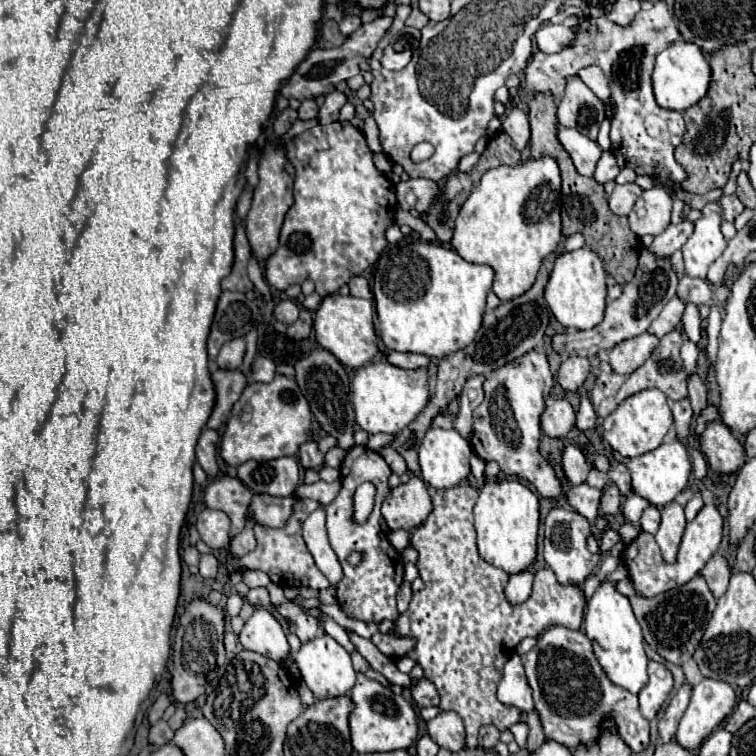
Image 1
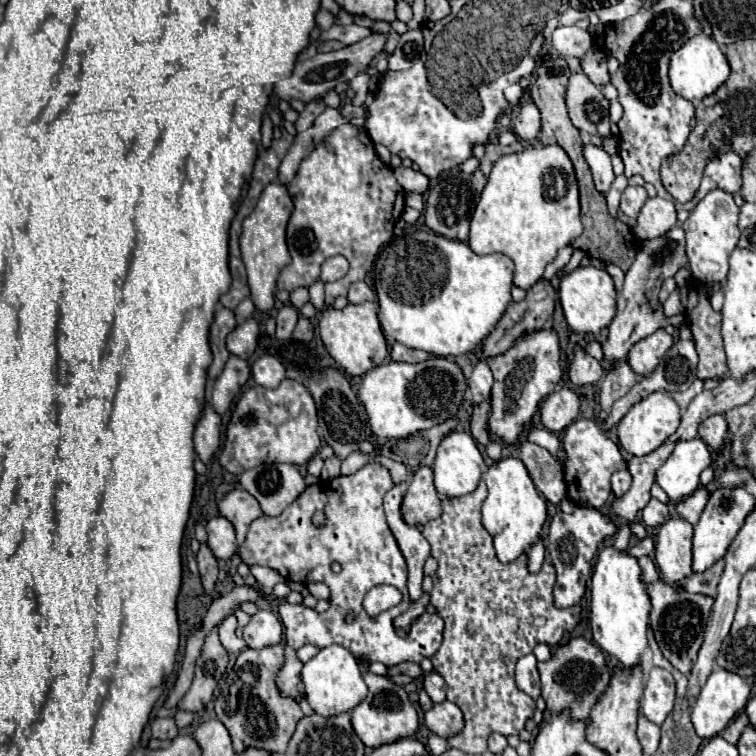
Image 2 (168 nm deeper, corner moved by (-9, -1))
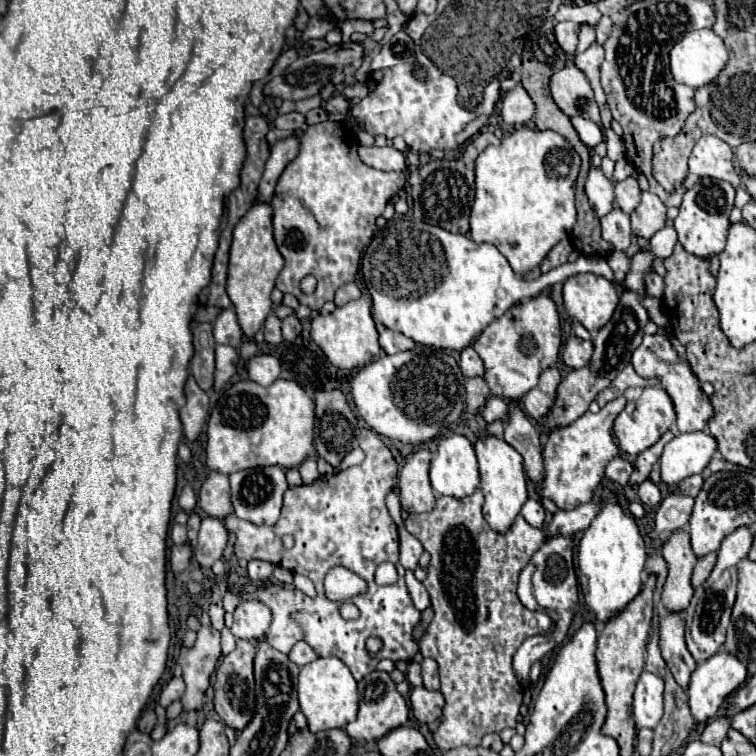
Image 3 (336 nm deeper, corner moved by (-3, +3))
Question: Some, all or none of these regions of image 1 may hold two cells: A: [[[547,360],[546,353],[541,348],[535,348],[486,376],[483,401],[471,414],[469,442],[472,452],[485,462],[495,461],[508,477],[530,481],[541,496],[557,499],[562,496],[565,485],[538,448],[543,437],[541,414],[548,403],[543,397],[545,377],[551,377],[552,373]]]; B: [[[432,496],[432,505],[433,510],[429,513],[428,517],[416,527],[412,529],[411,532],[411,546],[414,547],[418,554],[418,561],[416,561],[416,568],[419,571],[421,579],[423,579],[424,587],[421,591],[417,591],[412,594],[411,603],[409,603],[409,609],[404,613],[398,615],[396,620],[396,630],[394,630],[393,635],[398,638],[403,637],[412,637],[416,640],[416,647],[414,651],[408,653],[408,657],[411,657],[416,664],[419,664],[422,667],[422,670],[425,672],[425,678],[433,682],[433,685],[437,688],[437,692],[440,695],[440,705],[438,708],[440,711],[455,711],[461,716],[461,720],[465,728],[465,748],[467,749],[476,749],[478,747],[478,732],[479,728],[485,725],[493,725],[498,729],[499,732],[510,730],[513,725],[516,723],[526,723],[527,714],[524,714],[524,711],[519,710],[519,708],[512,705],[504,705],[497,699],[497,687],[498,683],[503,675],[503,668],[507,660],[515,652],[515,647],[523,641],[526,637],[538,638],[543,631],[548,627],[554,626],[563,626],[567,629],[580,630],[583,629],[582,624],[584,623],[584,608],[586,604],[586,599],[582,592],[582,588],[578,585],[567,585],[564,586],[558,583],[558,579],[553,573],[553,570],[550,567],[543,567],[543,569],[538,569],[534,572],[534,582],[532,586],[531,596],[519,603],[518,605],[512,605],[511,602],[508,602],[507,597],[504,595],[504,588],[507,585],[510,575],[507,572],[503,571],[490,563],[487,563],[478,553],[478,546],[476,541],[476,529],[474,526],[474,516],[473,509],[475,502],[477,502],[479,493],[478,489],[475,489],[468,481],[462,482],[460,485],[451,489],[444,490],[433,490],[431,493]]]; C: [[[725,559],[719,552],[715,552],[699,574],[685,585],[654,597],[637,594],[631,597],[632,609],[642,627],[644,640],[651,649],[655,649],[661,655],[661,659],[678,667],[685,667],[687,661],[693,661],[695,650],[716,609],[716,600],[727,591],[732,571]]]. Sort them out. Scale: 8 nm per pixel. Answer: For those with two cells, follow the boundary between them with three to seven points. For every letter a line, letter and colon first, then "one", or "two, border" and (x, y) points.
A: one
B: one
C: two, border (698, 575), (704, 580), (716, 599)

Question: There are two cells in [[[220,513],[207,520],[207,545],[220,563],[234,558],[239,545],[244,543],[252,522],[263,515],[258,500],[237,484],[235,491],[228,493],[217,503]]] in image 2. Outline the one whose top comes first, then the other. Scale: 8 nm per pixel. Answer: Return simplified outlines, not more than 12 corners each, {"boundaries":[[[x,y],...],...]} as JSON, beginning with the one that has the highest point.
{"boundaries":[[[238,484],[217,503],[239,545],[263,515],[258,500]],[[228,518],[207,520],[207,545],[220,563],[239,549]]]}

